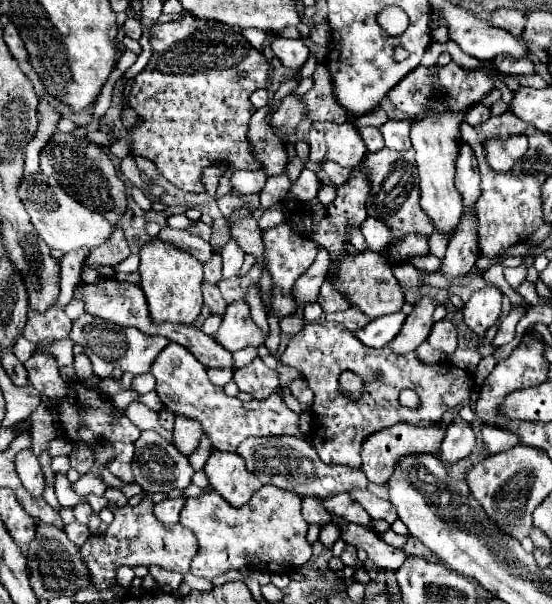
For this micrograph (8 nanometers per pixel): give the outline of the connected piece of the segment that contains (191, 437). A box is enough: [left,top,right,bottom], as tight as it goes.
[173,417,203,455]

